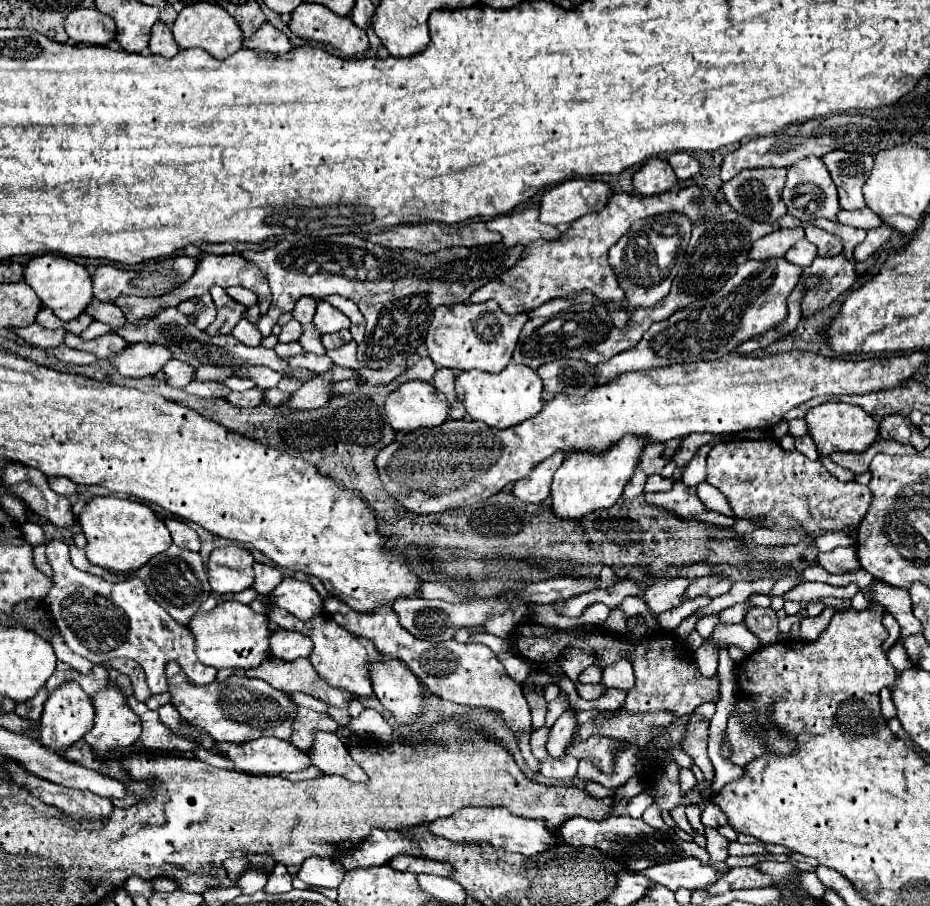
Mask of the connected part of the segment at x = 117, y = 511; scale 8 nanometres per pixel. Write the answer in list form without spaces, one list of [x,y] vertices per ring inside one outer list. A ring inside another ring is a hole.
[[[93,497],[79,515],[81,529],[87,537],[87,559],[117,575],[131,575],[151,557],[171,545],[171,535],[157,513],[141,501],[119,497]]]

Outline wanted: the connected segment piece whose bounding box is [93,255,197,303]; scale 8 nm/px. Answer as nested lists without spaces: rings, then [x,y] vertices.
[[[187,255],[167,257],[163,263],[157,263],[147,271],[125,271],[113,265],[101,265],[93,275],[93,293],[95,293],[95,299],[103,303],[115,303],[115,299],[121,295],[141,295],[141,297],[165,295],[173,291],[177,285],[185,283],[193,275],[193,269],[197,269],[197,257],[187,257]]]

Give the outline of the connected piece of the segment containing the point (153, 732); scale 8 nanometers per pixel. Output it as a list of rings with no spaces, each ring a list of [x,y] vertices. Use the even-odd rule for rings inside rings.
[[[129,697],[127,703],[139,715],[141,725],[143,725],[141,737],[137,741],[137,747],[147,749],[147,751],[161,751],[161,753],[169,753],[169,751],[185,753],[185,751],[195,749],[195,743],[185,741],[183,737],[179,737],[171,729],[167,729],[161,723],[157,711],[151,711],[145,703],[139,703],[135,697]]]

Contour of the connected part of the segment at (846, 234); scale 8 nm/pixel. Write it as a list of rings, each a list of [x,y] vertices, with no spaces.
[[[819,219],[817,225],[821,229],[825,229],[827,233],[833,233],[833,235],[839,235],[845,243],[845,255],[851,257],[853,255],[853,247],[857,243],[861,243],[865,239],[865,231],[863,229],[855,229],[855,227],[849,227],[849,225],[843,225],[843,223],[837,223],[837,221],[829,221],[829,219]]]

